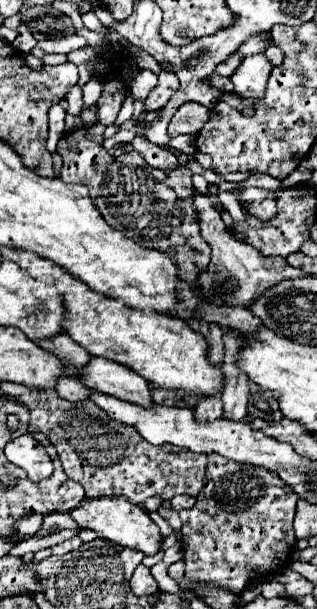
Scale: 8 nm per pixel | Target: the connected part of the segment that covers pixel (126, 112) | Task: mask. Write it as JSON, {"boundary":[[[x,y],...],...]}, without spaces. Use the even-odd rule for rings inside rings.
{"boundary":[[[127,90],[125,94],[125,103],[123,103],[123,107],[121,107],[121,111],[119,111],[119,115],[117,115],[117,121],[115,121],[115,125],[117,127],[121,127],[125,121],[129,121],[131,117],[133,117],[134,111],[134,98],[131,97],[131,93]]]}

